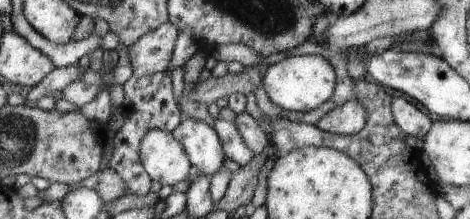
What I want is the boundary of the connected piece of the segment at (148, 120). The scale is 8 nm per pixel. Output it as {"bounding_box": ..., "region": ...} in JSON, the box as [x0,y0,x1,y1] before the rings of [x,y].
{"bounding_box":[108,72,182,198],"region":[[[166,72],[154,73],[146,76],[132,76],[123,84],[124,87],[124,103],[122,110],[124,122],[122,128],[117,131],[113,138],[114,150],[112,150],[112,158],[108,164],[120,176],[120,180],[126,184],[124,192],[120,198],[130,196],[130,194],[138,194],[138,196],[146,196],[150,193],[152,179],[142,162],[140,162],[140,142],[145,134],[154,128],[165,128],[168,132],[172,132],[178,128],[178,124],[182,122],[182,114],[176,106],[174,100],[174,92],[172,91],[172,79],[170,74]]]}

